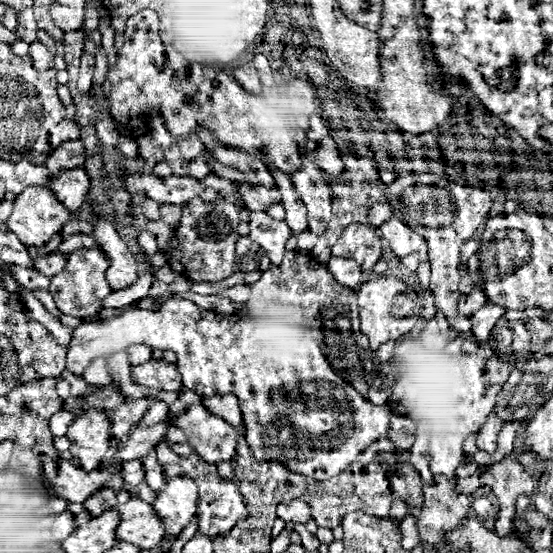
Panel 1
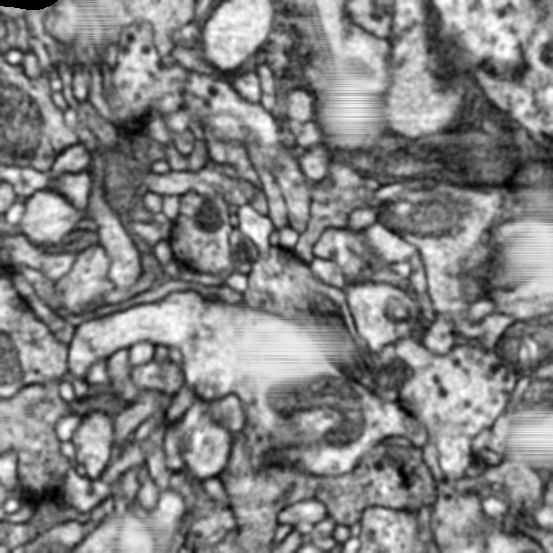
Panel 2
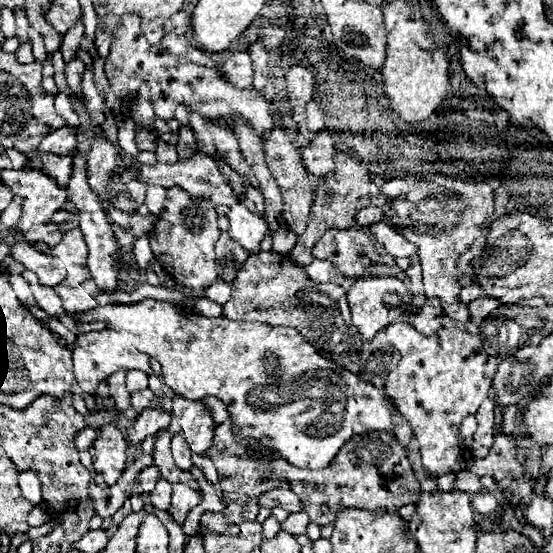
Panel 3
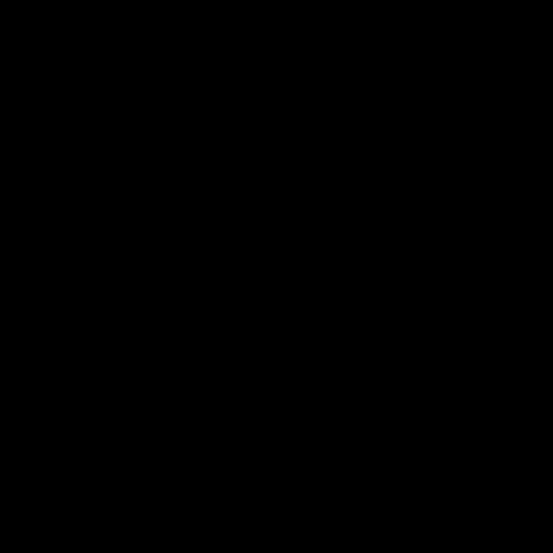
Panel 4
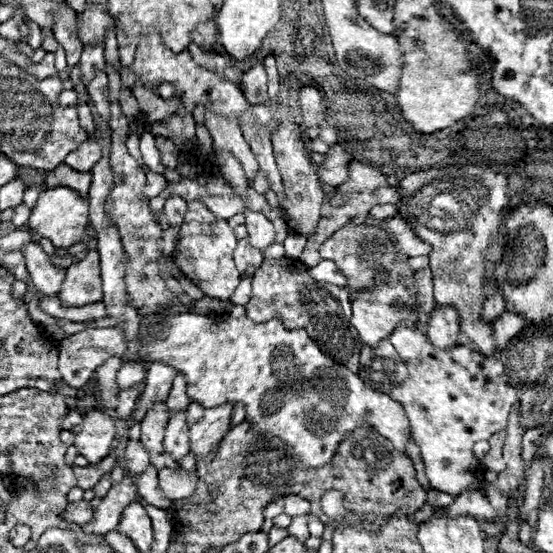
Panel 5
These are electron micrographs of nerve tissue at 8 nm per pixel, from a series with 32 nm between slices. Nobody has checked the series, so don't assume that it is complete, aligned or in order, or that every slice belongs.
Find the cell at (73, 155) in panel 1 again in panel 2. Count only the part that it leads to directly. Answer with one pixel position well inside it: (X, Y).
(76, 158)

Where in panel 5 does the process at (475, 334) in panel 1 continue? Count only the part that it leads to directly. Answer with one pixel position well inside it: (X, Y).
(508, 326)

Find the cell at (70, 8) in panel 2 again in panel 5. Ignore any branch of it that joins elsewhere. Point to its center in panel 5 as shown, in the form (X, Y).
(96, 21)

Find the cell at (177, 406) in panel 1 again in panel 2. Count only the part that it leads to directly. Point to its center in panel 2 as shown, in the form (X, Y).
(182, 401)

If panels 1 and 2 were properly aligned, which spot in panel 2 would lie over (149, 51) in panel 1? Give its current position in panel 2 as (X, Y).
(144, 61)

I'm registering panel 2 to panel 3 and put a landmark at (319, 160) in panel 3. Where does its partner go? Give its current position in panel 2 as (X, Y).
(316, 167)

